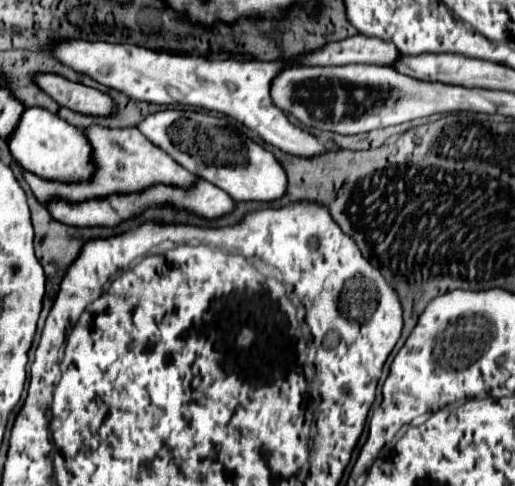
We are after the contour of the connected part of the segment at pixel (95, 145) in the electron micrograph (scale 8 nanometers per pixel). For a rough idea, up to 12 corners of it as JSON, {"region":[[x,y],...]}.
{"region":[[91,125],[93,175],[47,181],[21,169],[33,195],[67,201],[189,187],[177,161],[135,127]]}

